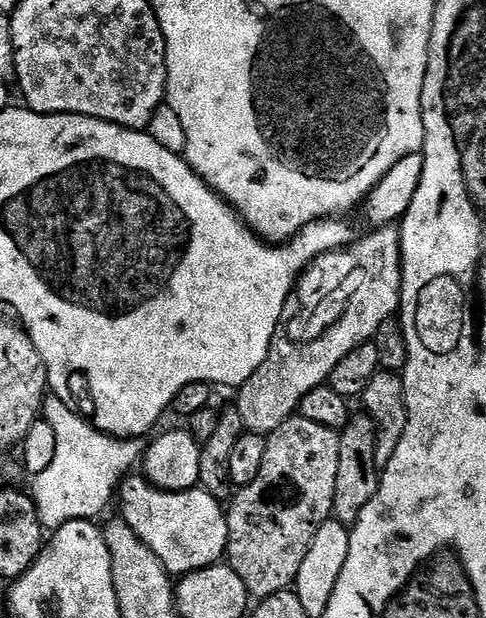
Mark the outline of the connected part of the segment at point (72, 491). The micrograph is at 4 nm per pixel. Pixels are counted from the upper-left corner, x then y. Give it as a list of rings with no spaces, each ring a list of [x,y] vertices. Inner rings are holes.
[[[53,396],[46,397],[45,404],[43,407],[43,419],[47,424],[51,426],[51,430],[54,432],[55,436],[55,452],[54,459],[51,460],[51,464],[48,464],[47,468],[43,472],[39,472],[32,479],[33,490],[31,489],[31,497],[34,504],[37,505],[37,511],[39,512],[39,520],[41,521],[42,527],[46,531],[52,532],[57,530],[63,524],[68,522],[74,522],[75,520],[97,520],[100,519],[100,514],[104,512],[109,506],[109,501],[114,501],[115,491],[120,487],[123,479],[130,473],[129,470],[133,465],[140,463],[142,461],[143,455],[146,451],[146,443],[139,438],[112,438],[109,434],[105,434],[102,430],[96,430],[92,424],[92,421],[88,417],[80,418],[67,403],[61,398],[53,398]]]

